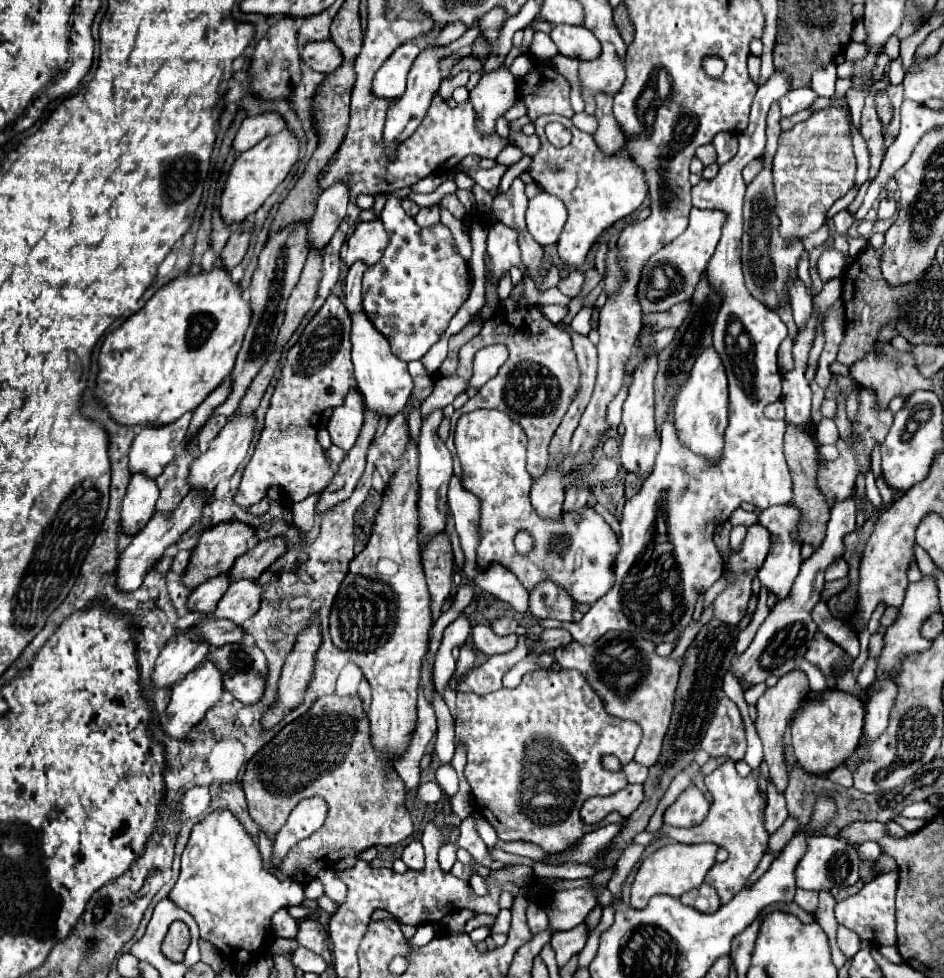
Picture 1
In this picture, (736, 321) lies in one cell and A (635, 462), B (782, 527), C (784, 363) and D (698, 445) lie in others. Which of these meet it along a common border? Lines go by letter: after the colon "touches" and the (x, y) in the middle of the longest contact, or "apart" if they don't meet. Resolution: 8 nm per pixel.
A: touches (656, 456)
B: touches (776, 504)
C: touches (776, 356)
D: touches (728, 419)

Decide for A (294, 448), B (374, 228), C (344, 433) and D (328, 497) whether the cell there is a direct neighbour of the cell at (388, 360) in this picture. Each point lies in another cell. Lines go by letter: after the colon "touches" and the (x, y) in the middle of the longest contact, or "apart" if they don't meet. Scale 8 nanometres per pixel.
A: touches (350, 343)
B: touches (356, 262)
C: touches (362, 395)
D: touches (373, 410)

